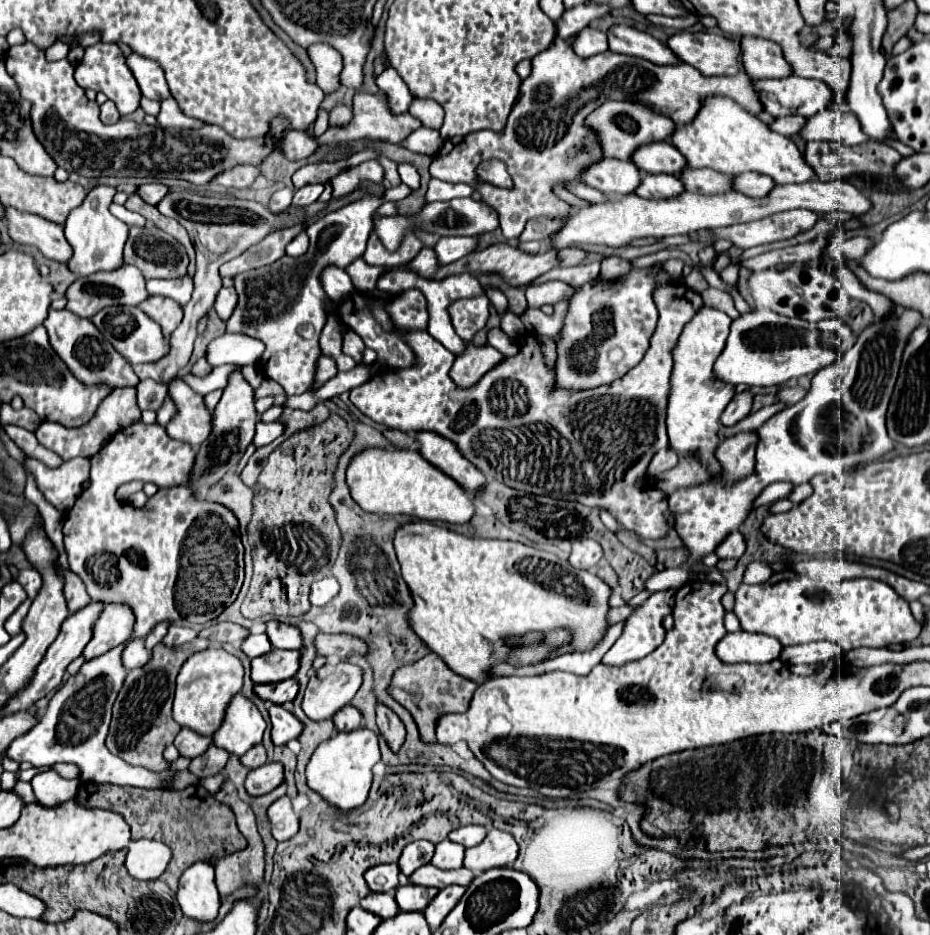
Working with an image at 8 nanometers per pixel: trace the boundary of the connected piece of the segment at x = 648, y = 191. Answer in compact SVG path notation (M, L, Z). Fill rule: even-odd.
M643 174L639 188L633 192L639 198L673 198L681 194L683 186L677 176L671 174Z

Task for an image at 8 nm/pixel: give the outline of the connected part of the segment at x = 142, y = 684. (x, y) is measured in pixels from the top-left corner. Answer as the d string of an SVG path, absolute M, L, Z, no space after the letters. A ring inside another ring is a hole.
M197 638L177 648L167 648L157 644L153 648L153 656L147 666L139 670L131 670L125 678L125 684L115 700L113 706L113 720L109 728L109 752L117 752L127 764L143 766L153 772L161 772L171 768L171 762L163 758L163 750L173 744L175 736L179 734L181 726L171 718L173 706L173 692L175 692L175 678L183 666L183 662L207 648L205 638Z

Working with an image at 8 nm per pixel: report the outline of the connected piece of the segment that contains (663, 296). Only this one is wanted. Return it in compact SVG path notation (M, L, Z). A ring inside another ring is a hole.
M667 284L667 286L657 286L655 290L655 304L657 304L657 310L659 310L659 324L657 324L657 334L653 334L657 338L657 344L651 344L649 350L645 352L643 360L631 368L627 372L627 376L623 380L617 380L609 386L601 386L601 388L595 388L595 390L581 390L581 392L575 392L575 394L563 394L563 390L559 388L551 388L555 384L555 372L549 372L545 362L543 362L543 354L541 354L541 344L535 336L521 336L519 338L519 346L521 346L521 352L517 356L511 356L507 358L503 364L495 366L493 370L489 370L475 386L471 388L459 388L453 384L453 380L449 378L449 368L451 368L451 362L455 360L455 356L451 352L447 352L447 348L443 348L435 338L429 336L429 332L403 332L403 338L411 344L411 348L415 350L417 354L417 364L407 368L407 370L395 370L395 372L389 372L385 376L379 376L375 374L373 378L369 378L365 384L357 386L351 390L351 402L369 418L373 418L375 422L379 424L385 424L389 428L397 428L397 430L403 430L403 432L435 432L447 440L451 440L457 450L473 464L477 466L487 478L493 478L493 480L499 480L511 488L517 488L517 490L523 490L523 492L529 492L529 494L543 494L543 496L551 496L551 498L569 498L569 500L577 500L579 504L585 504L585 506L599 506L599 508L605 508L609 510L619 524L623 524L629 532L635 532L637 536L641 538L661 538L665 536L665 532L669 528L673 528L673 522L675 522L675 516L669 512L667 508L667 498L665 494L659 494L659 490L655 490L655 486L647 486L647 488L639 488L639 478L643 478L647 474L647 466L651 462L651 458L655 456L657 450L661 450L663 446L669 446L669 436L667 436L667 424L665 424L665 418L667 418L667 400L669 400L669 390L671 390L671 370L673 370L673 348L679 340L679 334L683 330L683 326L699 312L699 308L703 306L703 300L697 292L689 290L689 298L687 298L687 288L681 286L681 284ZM531 426L545 426L545 428L551 428L555 432L531 432L529 428ZM527 428L525 432L491 432L491 430L521 430Z

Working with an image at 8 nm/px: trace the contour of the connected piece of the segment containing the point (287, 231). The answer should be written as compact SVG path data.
M305 224L275 230L273 234L263 238L257 246L251 246L251 250L243 252L239 258L233 258L231 262L223 264L221 266L221 278L225 278L225 276L233 278L241 272L261 268L261 266L267 266L267 264L279 260L285 254L285 246L303 230L305 230Z

